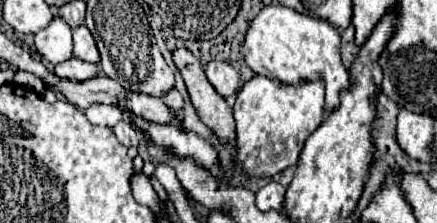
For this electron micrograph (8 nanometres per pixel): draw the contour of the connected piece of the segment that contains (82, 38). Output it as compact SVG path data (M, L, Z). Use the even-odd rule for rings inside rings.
M80 25L74 29L74 57L88 61L88 63L98 63L100 53L96 49L96 41L92 33L88 31L86 25Z

